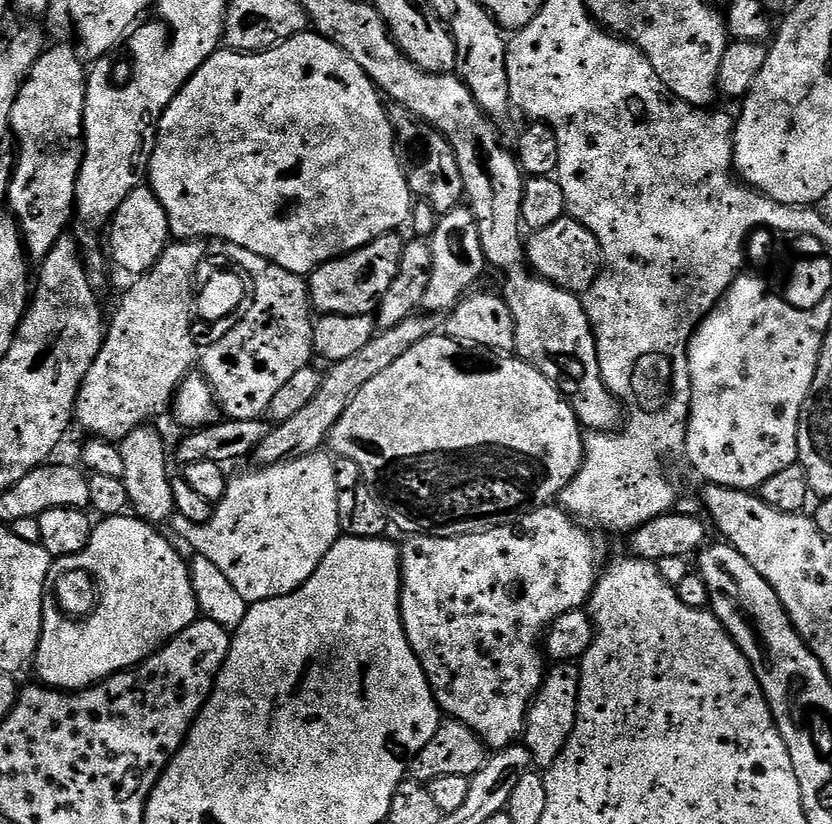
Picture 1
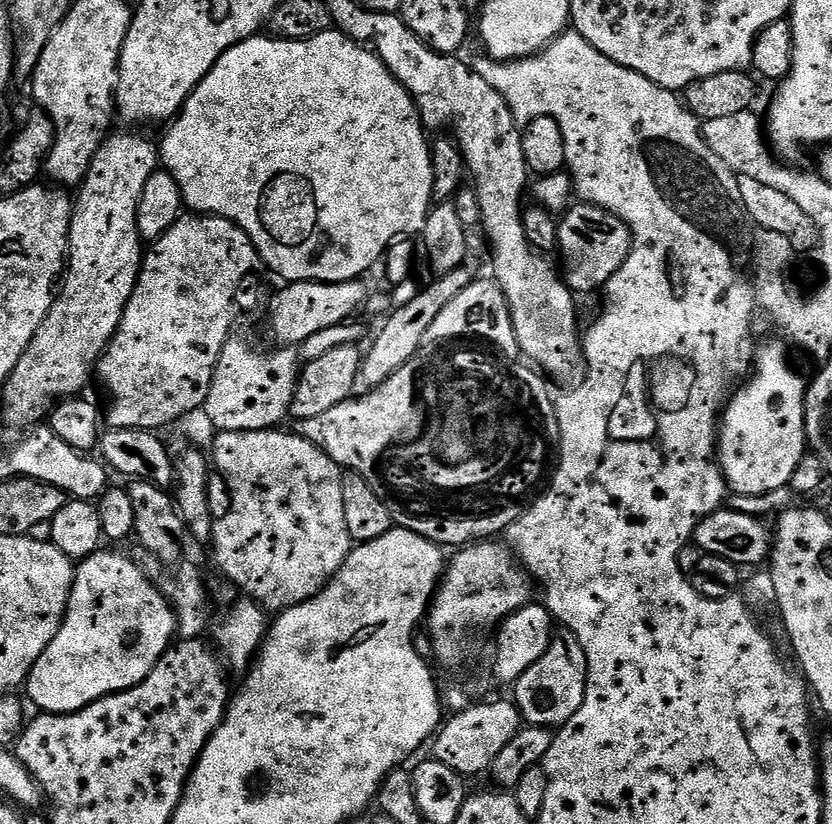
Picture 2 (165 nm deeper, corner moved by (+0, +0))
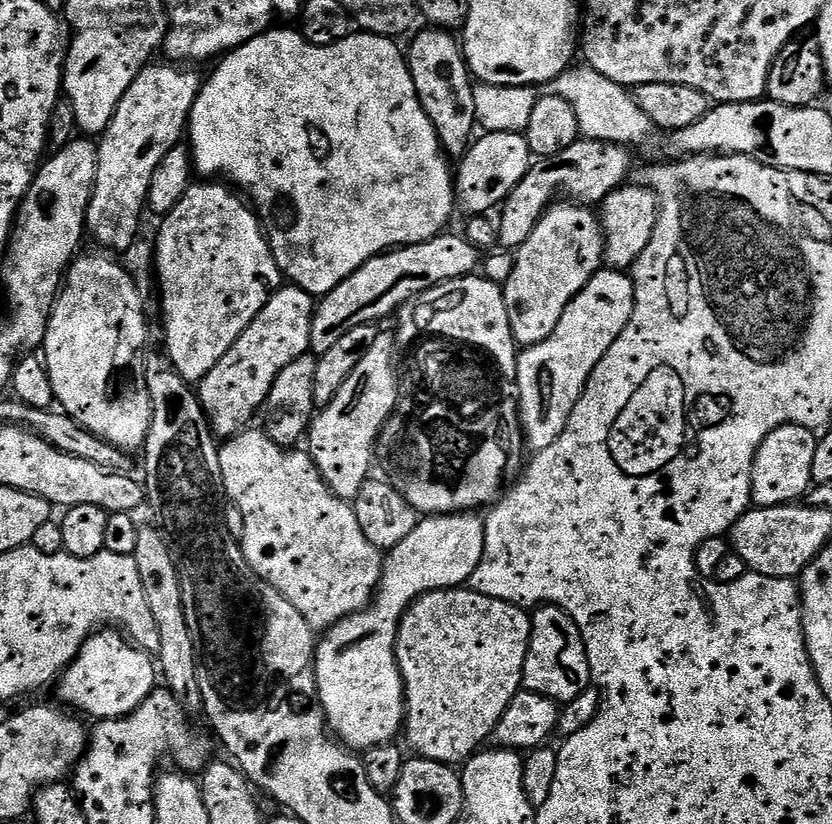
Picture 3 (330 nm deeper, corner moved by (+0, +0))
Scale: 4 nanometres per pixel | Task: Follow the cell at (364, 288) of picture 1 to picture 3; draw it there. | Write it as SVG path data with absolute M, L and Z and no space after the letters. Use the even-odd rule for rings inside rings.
M280 286L269 295L266 306L242 330L238 342L198 382L198 395L213 433L220 438L237 436L249 427L252 415L268 403L274 378L298 358L309 355L312 346L312 316L317 301L306 290L295 286Z

